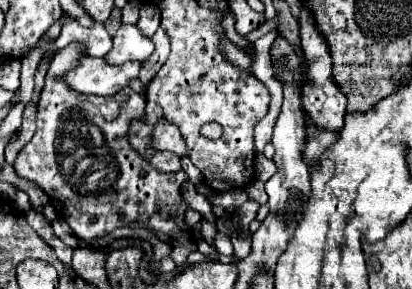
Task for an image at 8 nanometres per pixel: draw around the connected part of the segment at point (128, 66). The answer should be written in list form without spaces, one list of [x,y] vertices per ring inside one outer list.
[[[80,58],[80,66],[66,74],[70,88],[86,94],[98,94],[110,98],[120,88],[128,86],[130,80],[138,78],[142,62],[124,62],[120,66],[108,64],[104,58]]]

